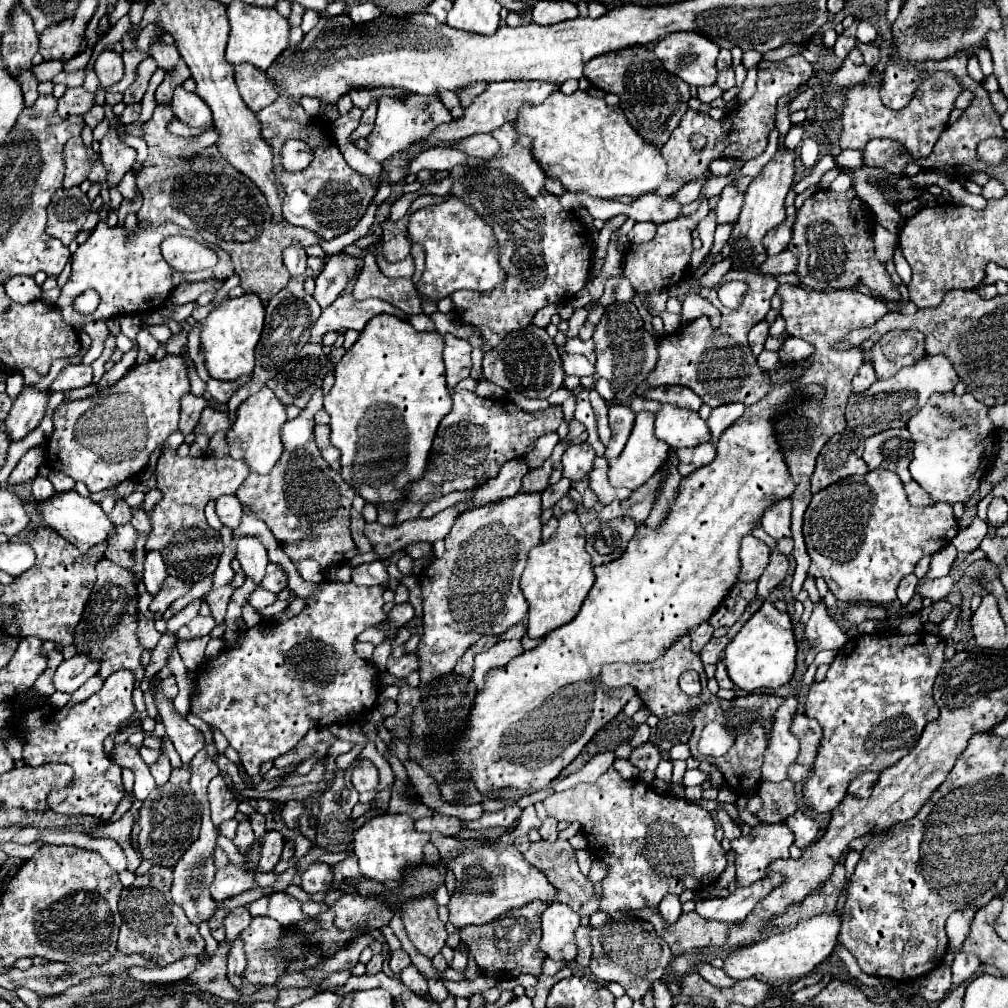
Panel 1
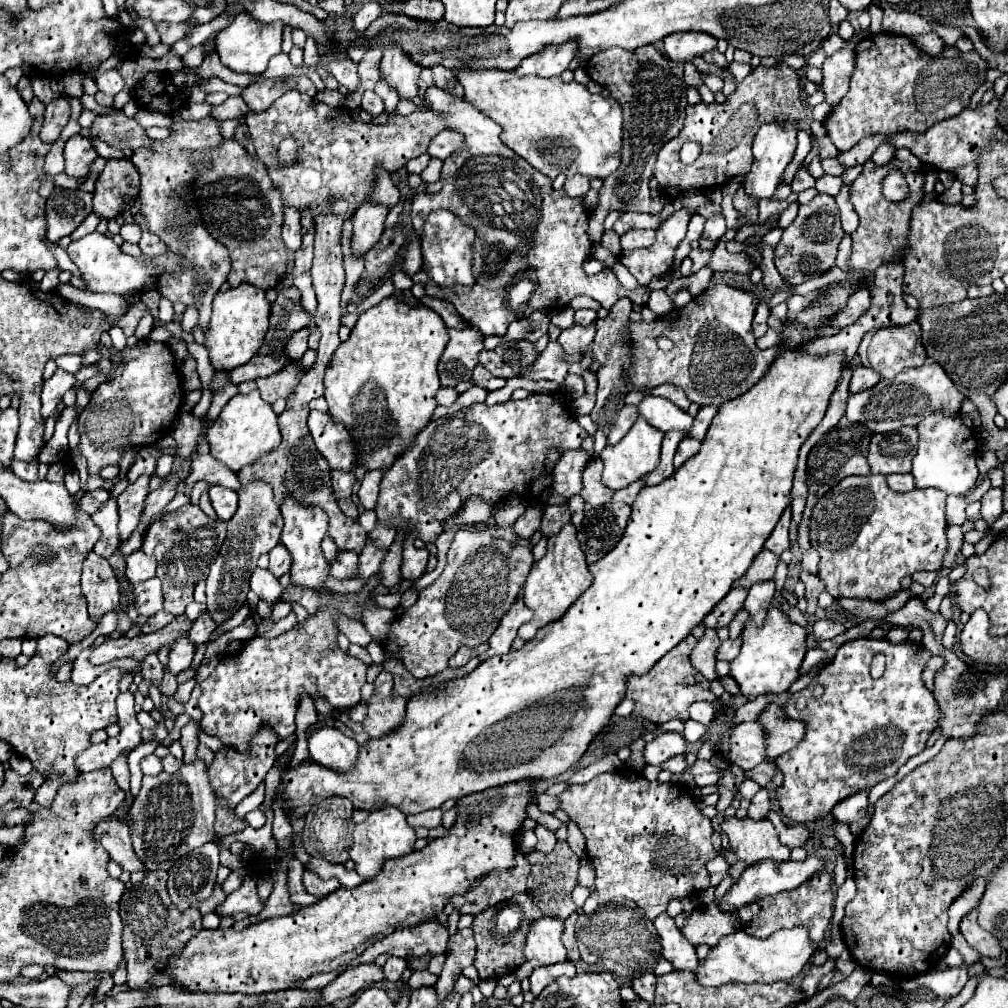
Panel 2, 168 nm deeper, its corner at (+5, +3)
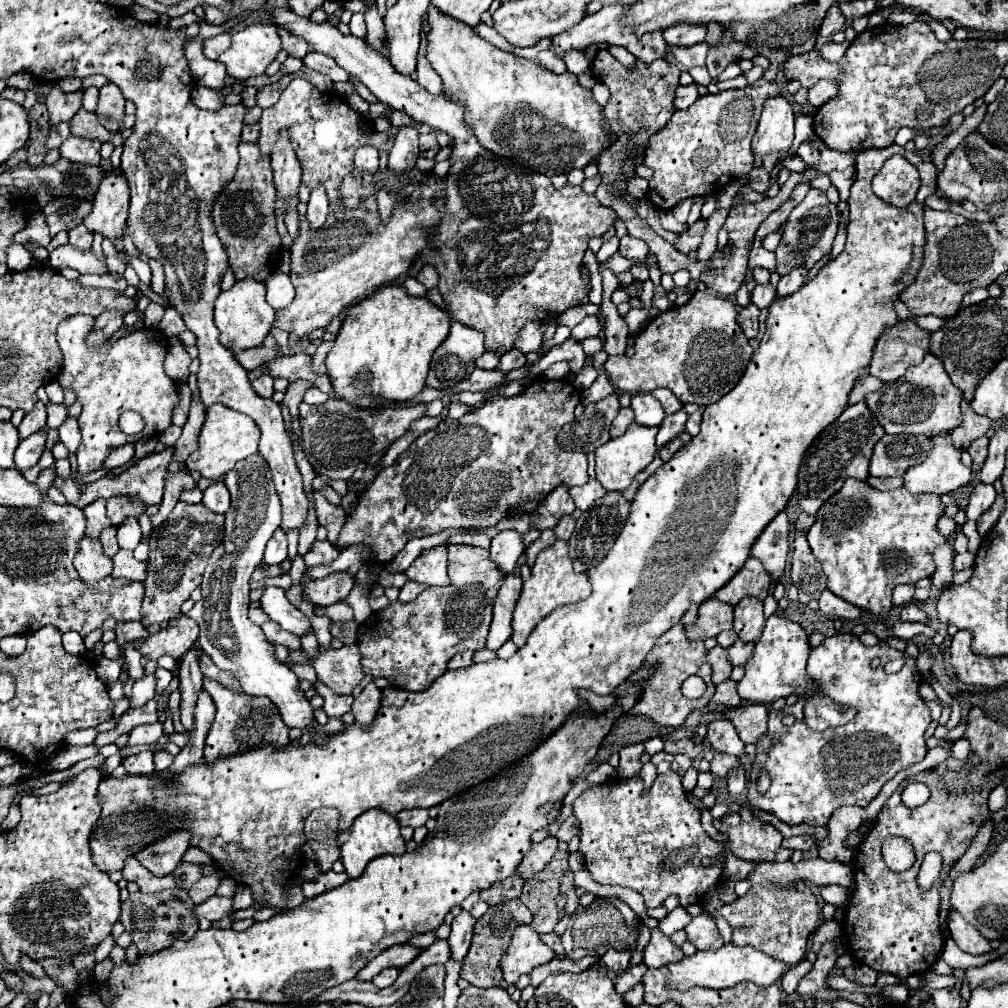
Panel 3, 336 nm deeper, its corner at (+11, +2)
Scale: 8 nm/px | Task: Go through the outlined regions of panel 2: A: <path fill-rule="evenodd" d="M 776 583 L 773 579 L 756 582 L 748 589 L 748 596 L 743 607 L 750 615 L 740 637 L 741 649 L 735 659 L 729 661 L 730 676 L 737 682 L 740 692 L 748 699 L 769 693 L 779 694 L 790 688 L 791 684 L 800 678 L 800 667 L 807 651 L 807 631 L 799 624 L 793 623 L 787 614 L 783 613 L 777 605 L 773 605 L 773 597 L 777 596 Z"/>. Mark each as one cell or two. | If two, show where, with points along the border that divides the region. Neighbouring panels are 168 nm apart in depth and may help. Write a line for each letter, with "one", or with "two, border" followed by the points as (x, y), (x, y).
A: two, border (773, 605), (767, 609), (760, 626), (750, 616)

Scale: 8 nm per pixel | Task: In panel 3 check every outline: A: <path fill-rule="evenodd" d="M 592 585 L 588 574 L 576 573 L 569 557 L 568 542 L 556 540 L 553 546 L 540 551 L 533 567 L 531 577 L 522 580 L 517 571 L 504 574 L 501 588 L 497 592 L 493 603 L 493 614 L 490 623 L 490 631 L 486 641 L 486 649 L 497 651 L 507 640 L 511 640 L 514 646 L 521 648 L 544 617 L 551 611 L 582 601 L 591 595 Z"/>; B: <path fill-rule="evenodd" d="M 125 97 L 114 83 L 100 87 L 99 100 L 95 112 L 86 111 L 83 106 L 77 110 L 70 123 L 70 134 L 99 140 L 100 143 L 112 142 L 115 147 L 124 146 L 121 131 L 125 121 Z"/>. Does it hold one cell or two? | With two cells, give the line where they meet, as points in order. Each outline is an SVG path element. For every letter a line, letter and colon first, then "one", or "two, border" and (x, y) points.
A: two, border (524, 581), (512, 611), (510, 639)
B: two, border (95, 112), (95, 118), (100, 124), (107, 130), (117, 133)

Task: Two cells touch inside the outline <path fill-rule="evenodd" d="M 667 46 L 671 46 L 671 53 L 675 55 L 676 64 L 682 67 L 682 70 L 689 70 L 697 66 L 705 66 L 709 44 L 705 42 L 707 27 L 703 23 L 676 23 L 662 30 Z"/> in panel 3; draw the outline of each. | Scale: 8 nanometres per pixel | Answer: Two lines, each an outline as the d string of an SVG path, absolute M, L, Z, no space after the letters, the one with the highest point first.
M676 23L662 30L667 46L689 47L703 43L706 39L707 27L703 23Z
M706 42L696 43L689 47L671 46L671 53L675 55L676 64L682 70L689 70L697 66L705 66L709 44Z

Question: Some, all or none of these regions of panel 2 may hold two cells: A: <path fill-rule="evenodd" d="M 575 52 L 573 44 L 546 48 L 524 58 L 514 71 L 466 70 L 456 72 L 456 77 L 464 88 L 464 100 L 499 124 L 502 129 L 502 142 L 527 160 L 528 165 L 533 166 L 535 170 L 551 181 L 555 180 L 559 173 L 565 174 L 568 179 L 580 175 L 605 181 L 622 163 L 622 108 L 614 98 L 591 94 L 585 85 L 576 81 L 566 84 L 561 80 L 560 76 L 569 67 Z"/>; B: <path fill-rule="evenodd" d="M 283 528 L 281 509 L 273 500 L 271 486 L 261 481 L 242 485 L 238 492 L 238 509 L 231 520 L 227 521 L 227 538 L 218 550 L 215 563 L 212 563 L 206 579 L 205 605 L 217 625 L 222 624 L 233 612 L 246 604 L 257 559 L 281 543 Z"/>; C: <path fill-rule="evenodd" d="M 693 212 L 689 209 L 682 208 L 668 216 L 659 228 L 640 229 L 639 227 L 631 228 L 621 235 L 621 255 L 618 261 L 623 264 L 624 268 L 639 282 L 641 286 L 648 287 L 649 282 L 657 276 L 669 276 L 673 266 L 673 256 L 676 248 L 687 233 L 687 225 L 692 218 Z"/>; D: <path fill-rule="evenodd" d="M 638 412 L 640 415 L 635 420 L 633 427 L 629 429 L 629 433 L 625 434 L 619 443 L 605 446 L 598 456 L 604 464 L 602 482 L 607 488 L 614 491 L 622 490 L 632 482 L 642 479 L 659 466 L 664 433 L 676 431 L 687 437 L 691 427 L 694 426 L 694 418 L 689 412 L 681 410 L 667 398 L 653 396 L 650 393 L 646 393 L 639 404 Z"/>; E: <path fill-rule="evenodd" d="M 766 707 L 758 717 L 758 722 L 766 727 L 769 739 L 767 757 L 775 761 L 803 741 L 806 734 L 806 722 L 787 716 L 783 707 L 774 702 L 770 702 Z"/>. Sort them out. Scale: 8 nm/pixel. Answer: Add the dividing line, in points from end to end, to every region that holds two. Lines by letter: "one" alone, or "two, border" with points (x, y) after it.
A: two, border (514, 71), (519, 76), (536, 74), (540, 77), (559, 77)
B: one
C: two, border (656, 230), (654, 241), (650, 245), (622, 250)
D: two, border (640, 414), (650, 425), (663, 433)
E: one

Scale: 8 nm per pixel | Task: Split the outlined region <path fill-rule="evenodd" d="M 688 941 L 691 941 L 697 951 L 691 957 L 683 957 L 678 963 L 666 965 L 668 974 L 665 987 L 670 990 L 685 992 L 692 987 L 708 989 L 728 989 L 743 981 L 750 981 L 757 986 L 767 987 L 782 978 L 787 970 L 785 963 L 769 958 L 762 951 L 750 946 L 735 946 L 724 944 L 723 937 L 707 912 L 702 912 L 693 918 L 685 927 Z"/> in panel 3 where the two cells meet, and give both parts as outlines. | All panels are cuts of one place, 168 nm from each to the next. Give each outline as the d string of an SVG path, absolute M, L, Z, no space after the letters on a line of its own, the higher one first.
M702 912L693 918L685 927L688 941L691 941L697 950L716 951L724 945L723 937L707 912Z
M724 944L716 951L697 950L691 957L683 957L678 963L666 965L668 974L665 987L670 990L685 992L692 987L708 989L728 989L743 981L750 981L757 986L767 987L782 978L787 970L785 963L769 958L762 951L750 946Z

